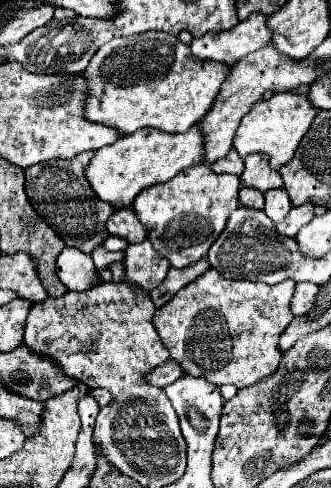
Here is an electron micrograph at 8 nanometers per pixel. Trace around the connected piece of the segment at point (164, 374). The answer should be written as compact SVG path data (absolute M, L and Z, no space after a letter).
M165 362L159 366L159 370L153 370L153 374L149 374L149 380L153 382L153 386L161 386L165 388L167 384L173 384L177 378L183 376L183 368L179 362Z

